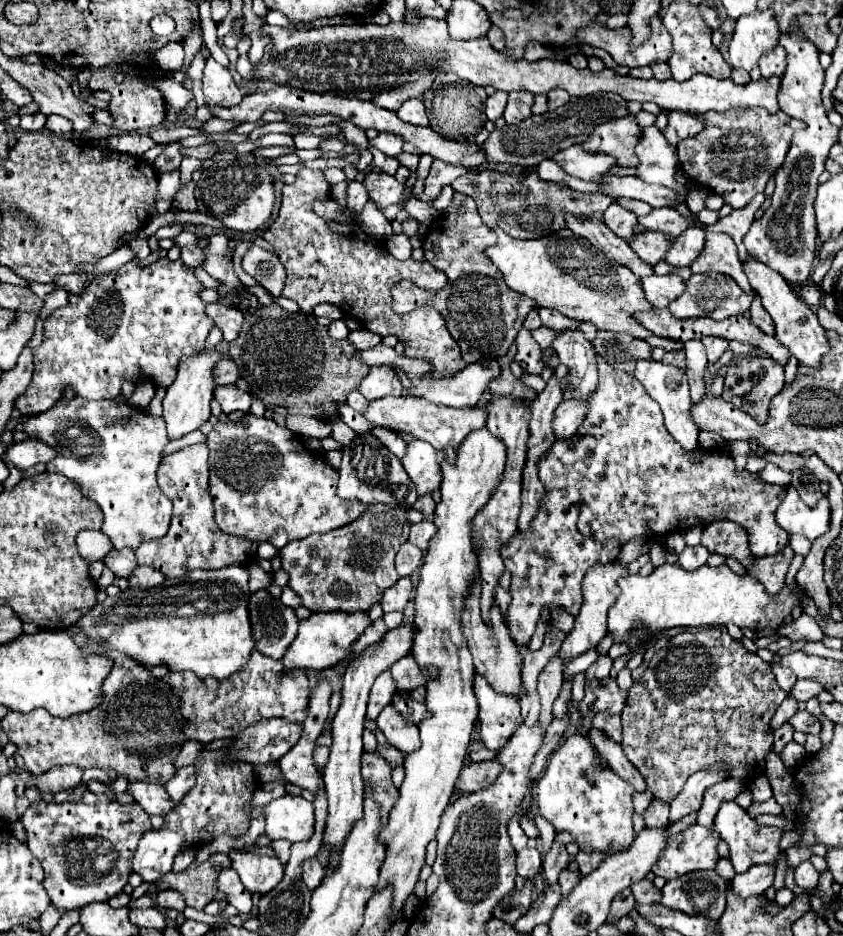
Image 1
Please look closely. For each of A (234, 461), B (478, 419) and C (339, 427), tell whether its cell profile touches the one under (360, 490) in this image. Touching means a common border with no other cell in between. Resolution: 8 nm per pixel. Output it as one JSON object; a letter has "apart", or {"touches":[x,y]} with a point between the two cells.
{"A":{"touches":[342,497]},"B":{"touches":[367,420]},"C":{"touches":[351,428]}}

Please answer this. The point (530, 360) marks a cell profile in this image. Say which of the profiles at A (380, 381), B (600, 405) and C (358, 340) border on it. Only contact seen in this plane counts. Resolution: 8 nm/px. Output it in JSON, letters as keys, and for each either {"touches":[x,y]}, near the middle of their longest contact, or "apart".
{"A":"apart","B":"apart","C":"apart"}

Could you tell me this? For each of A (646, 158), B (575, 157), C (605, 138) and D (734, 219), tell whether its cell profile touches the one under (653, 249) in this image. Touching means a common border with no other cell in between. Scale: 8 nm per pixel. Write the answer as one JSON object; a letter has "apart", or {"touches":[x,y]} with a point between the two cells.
{"A":"apart","B":"apart","C":"apart","D":"apart"}

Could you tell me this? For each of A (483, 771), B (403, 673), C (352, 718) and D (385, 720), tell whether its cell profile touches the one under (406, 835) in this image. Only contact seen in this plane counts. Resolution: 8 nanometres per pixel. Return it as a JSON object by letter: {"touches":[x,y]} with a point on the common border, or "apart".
{"A":{"touches":[457,779]},"B":{"touches":[416,663]},"C":{"touches":[415,635]},"D":{"touches":[419,741]}}

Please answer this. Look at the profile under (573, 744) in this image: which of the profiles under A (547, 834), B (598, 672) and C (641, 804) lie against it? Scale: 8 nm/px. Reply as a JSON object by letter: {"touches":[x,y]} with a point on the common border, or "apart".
{"A":{"touches":[547,820]},"B":"apart","C":{"touches":[632,801]}}

